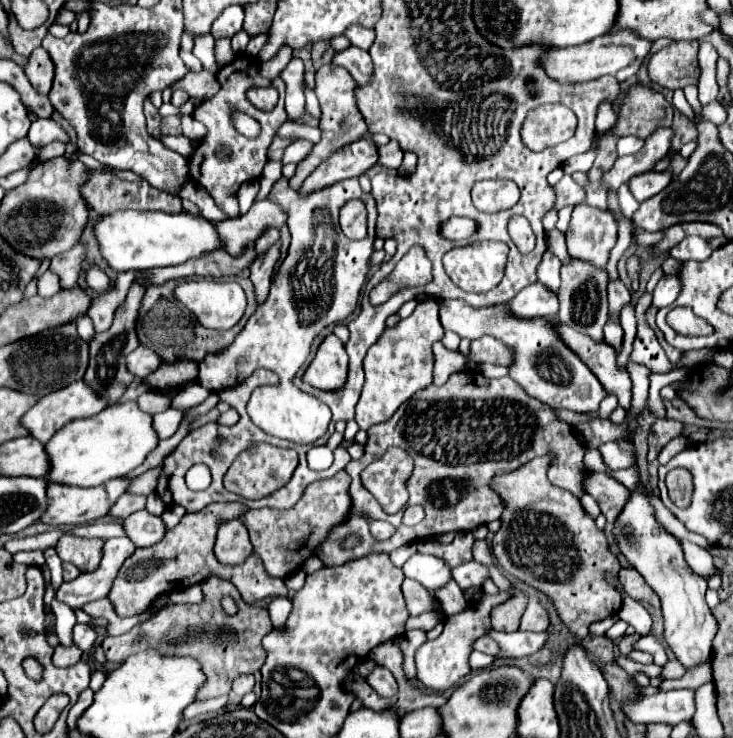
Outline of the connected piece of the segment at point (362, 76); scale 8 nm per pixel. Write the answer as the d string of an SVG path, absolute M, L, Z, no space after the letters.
M349 46L347 50L335 52L333 64L343 66L353 76L353 80L357 84L367 84L367 80L371 78L371 72L373 72L369 52L365 52L361 48L355 48L355 46Z

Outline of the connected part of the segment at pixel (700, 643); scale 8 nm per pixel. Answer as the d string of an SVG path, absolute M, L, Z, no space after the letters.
M643 486L629 490L629 500L613 526L613 538L621 554L643 574L647 584L659 594L665 632L663 638L673 650L675 658L687 668L705 664L711 658L711 642L717 634L717 620L705 602L707 582L699 578L685 562L681 542L669 534L655 518L655 508Z

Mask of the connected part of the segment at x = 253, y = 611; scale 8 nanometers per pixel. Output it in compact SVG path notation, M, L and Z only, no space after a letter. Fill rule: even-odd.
M211 576L203 580L203 602L201 604L171 604L161 608L155 616L145 620L139 626L133 626L127 634L105 638L103 650L109 662L123 664L131 654L137 654L141 650L155 650L161 656L191 656L201 664L201 670L205 674L205 682L197 692L195 702L203 702L209 698L225 696L231 692L231 682L239 674L253 674L263 666L265 650L263 650L263 636L273 630L269 612L263 606L247 604L239 590L219 578ZM221 596L233 596L239 604L239 614L227 616L219 604Z

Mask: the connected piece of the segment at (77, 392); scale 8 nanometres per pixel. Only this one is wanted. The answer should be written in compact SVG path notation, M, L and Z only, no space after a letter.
M79 380L79 382L71 384L69 388L61 388L61 390L55 390L51 394L43 396L27 414L23 414L21 426L29 432L31 438L45 444L53 436L53 432L59 430L63 424L77 420L77 418L89 418L89 416L101 412L103 408L105 408L103 400L99 400L99 396L95 396L95 392L91 392L87 388L87 384L83 384L83 380Z

